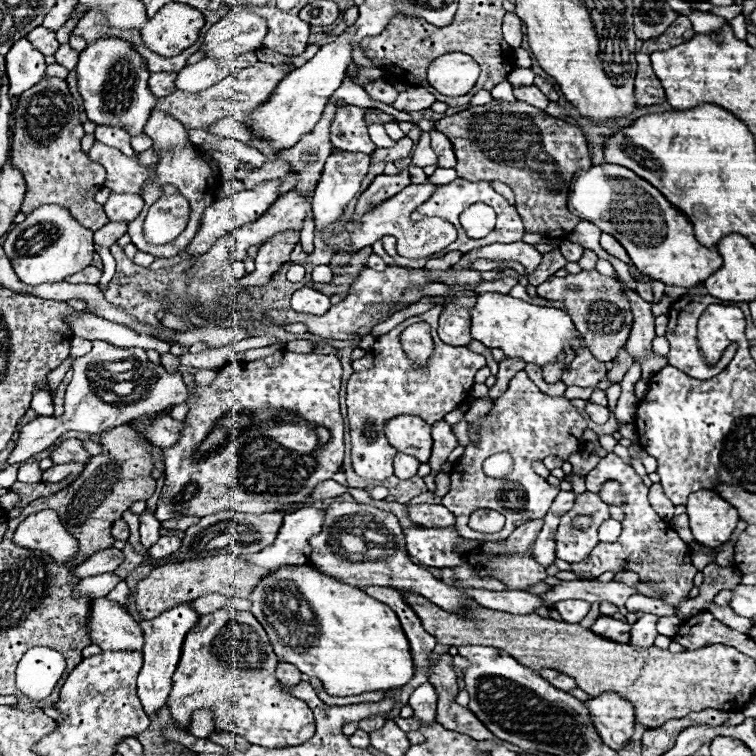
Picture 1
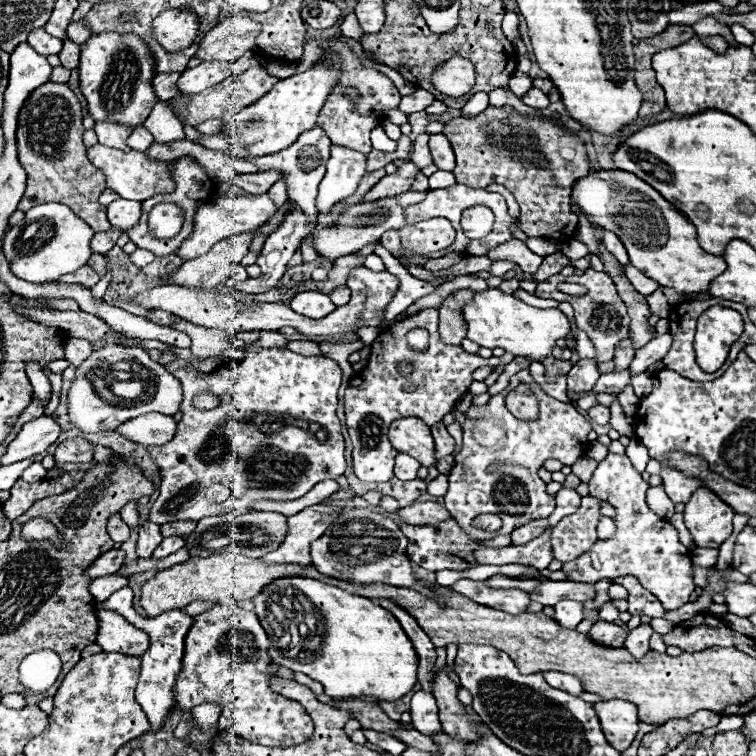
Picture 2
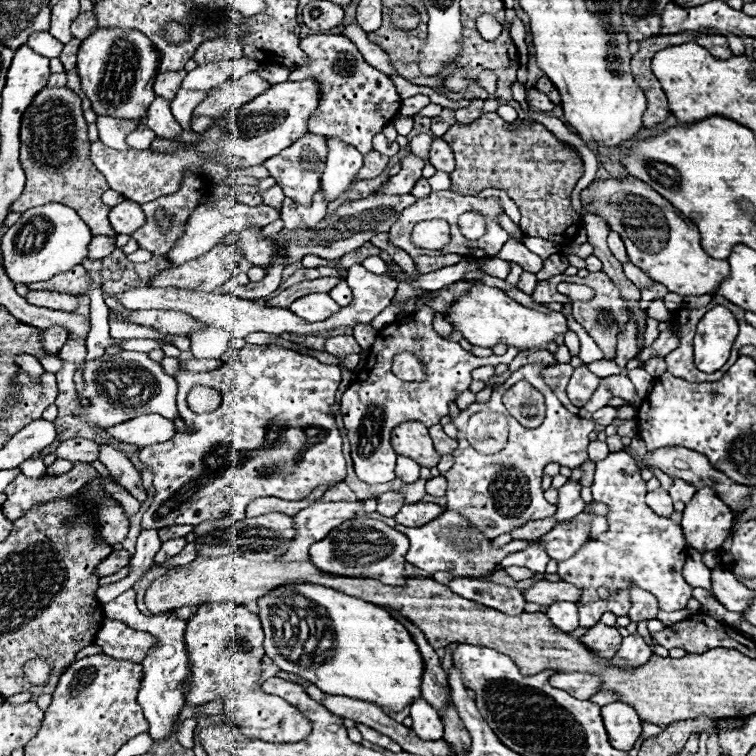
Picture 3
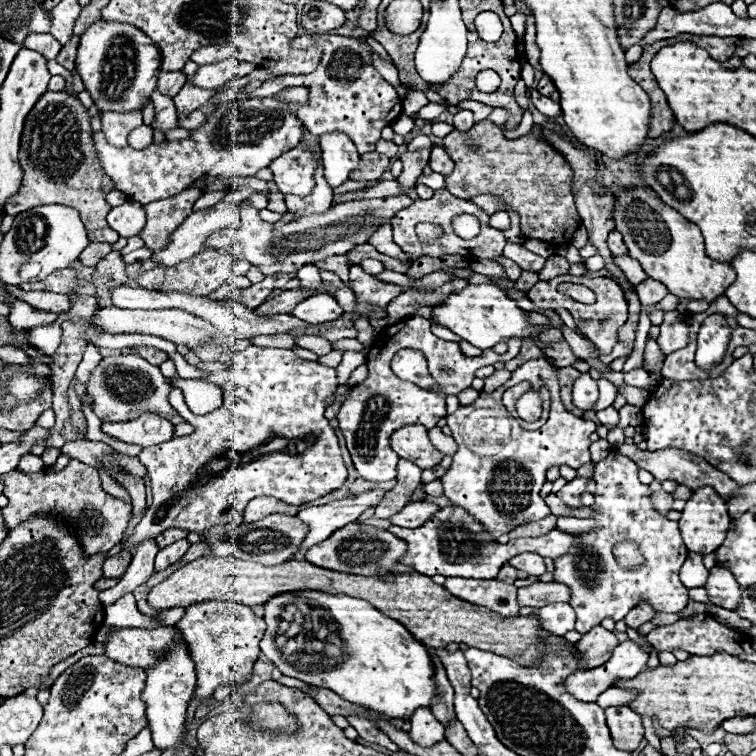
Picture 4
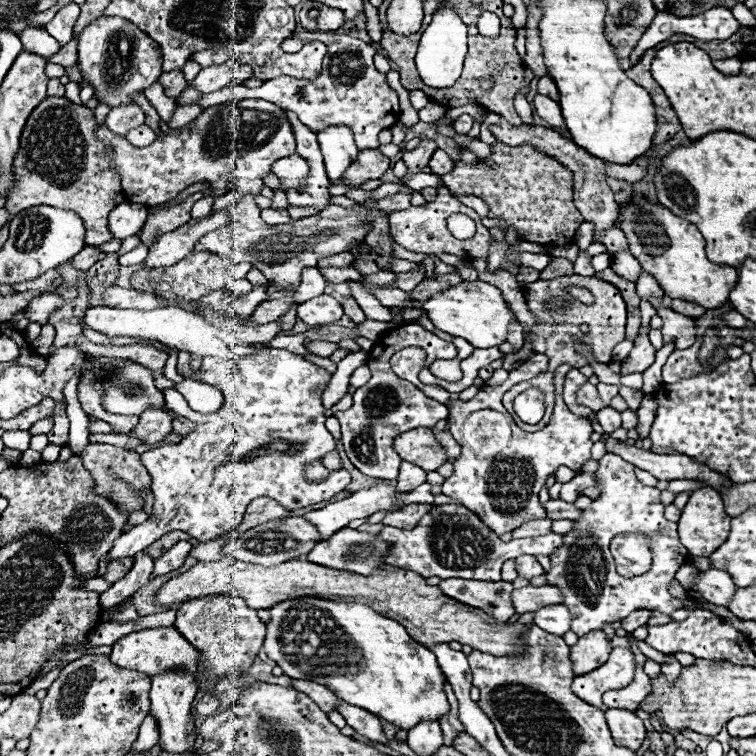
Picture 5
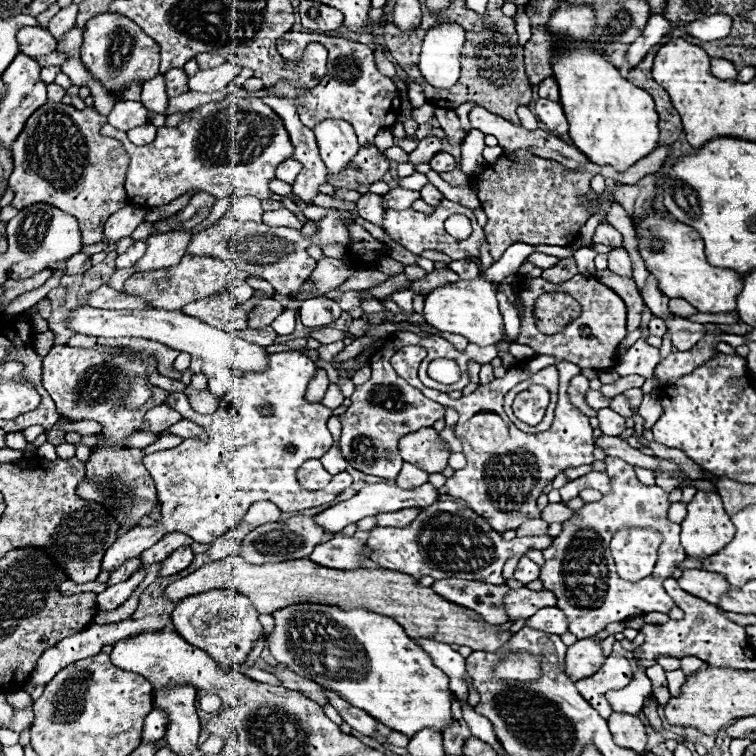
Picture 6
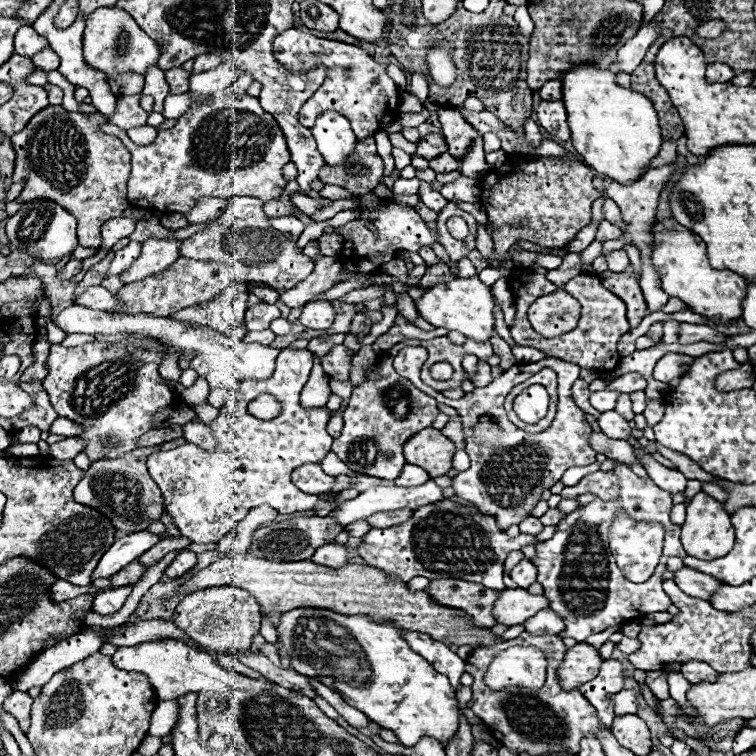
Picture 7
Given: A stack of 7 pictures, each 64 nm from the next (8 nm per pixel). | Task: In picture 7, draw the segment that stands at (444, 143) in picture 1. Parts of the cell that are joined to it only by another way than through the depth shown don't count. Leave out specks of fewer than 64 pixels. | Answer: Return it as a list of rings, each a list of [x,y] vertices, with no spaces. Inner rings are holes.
[[[441,154],[430,160],[430,168],[436,170],[438,174],[446,174],[446,172],[454,172],[460,168],[460,162],[456,162],[450,154]]]

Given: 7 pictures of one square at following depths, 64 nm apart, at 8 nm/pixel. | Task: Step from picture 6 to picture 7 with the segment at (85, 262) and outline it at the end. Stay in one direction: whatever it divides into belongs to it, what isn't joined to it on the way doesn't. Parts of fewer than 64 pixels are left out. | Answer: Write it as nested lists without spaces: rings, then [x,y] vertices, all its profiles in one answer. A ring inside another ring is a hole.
[[[70,260],[62,270],[58,270],[56,278],[58,278],[58,280],[68,280],[68,278],[72,278],[74,274],[78,274],[80,268],[82,268],[82,262],[78,262],[78,260]]]

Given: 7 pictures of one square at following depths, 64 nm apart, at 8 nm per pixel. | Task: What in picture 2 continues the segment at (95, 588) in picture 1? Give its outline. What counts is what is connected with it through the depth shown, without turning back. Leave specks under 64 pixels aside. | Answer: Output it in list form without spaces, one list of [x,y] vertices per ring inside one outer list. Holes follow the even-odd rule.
[[[104,576],[104,578],[98,578],[90,584],[90,592],[92,596],[98,600],[98,602],[104,602],[108,600],[114,592],[118,592],[118,588],[124,588],[128,586],[128,578],[118,578],[118,576]]]

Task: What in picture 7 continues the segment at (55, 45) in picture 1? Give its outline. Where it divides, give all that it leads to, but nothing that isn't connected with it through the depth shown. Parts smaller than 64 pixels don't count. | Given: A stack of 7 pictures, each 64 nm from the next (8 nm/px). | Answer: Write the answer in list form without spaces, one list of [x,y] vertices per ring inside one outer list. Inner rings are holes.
[[[22,26],[22,28],[16,32],[14,50],[16,50],[16,54],[20,54],[20,56],[32,58],[36,52],[40,52],[40,50],[46,48],[46,46],[48,46],[48,40],[42,38],[42,36],[38,36],[32,26]]]

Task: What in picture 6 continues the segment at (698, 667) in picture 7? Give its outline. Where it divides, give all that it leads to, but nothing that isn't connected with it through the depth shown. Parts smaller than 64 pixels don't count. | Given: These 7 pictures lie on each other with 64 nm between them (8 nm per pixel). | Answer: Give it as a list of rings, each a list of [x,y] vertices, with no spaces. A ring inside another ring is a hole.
[[[686,656],[680,659],[681,669],[685,676],[697,672],[704,664],[704,662],[693,656]]]

